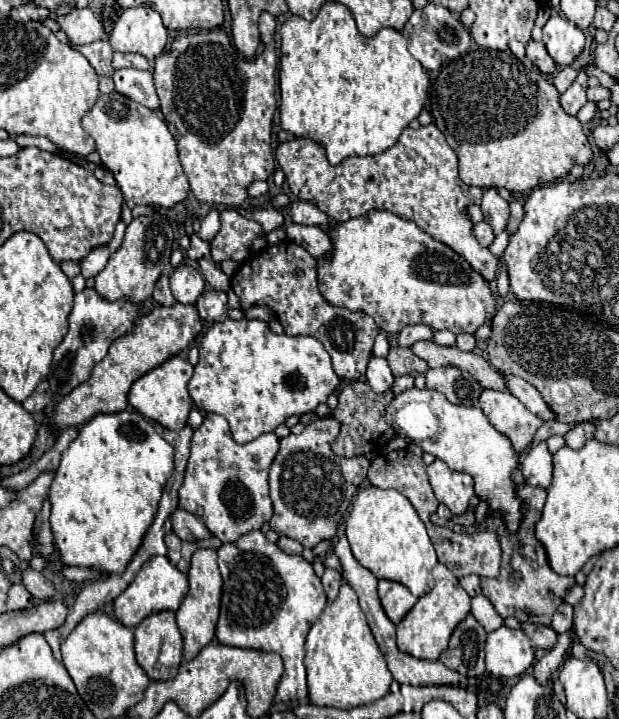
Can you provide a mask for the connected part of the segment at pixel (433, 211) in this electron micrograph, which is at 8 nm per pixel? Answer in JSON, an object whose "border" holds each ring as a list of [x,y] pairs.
{"border":[[[435,123],[419,129],[407,127],[397,145],[369,157],[347,157],[339,165],[329,165],[325,151],[311,139],[297,137],[277,147],[277,161],[287,177],[289,189],[295,197],[315,203],[323,213],[335,221],[363,217],[371,209],[385,209],[401,219],[413,221],[419,229],[457,251],[485,281],[497,277],[499,259],[481,247],[471,231],[471,221],[465,207],[481,203],[483,189],[465,185],[459,179],[459,161],[455,151],[447,145],[445,135]]]}

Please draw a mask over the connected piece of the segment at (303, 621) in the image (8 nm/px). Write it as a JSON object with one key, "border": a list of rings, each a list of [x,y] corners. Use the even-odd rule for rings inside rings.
{"border":[[[251,531],[233,543],[225,543],[221,545],[217,553],[219,553],[219,569],[223,575],[219,643],[279,653],[283,659],[285,671],[277,685],[275,701],[277,703],[309,703],[303,657],[305,657],[305,637],[309,633],[309,627],[319,619],[327,601],[321,579],[315,575],[311,563],[307,563],[301,555],[283,553],[275,543],[267,541],[267,537],[261,531]]]}

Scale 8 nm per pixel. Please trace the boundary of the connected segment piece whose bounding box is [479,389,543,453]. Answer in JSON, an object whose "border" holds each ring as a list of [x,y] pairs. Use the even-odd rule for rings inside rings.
{"border":[[[485,389],[479,397],[479,405],[485,417],[491,421],[491,425],[511,439],[513,449],[517,453],[531,445],[535,431],[543,425],[543,419],[533,415],[509,391]]]}

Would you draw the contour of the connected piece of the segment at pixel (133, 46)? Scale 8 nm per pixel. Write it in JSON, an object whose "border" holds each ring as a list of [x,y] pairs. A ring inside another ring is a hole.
{"border":[[[131,7],[123,9],[109,43],[115,51],[141,53],[153,61],[167,45],[167,29],[163,27],[159,13],[151,7]]]}

